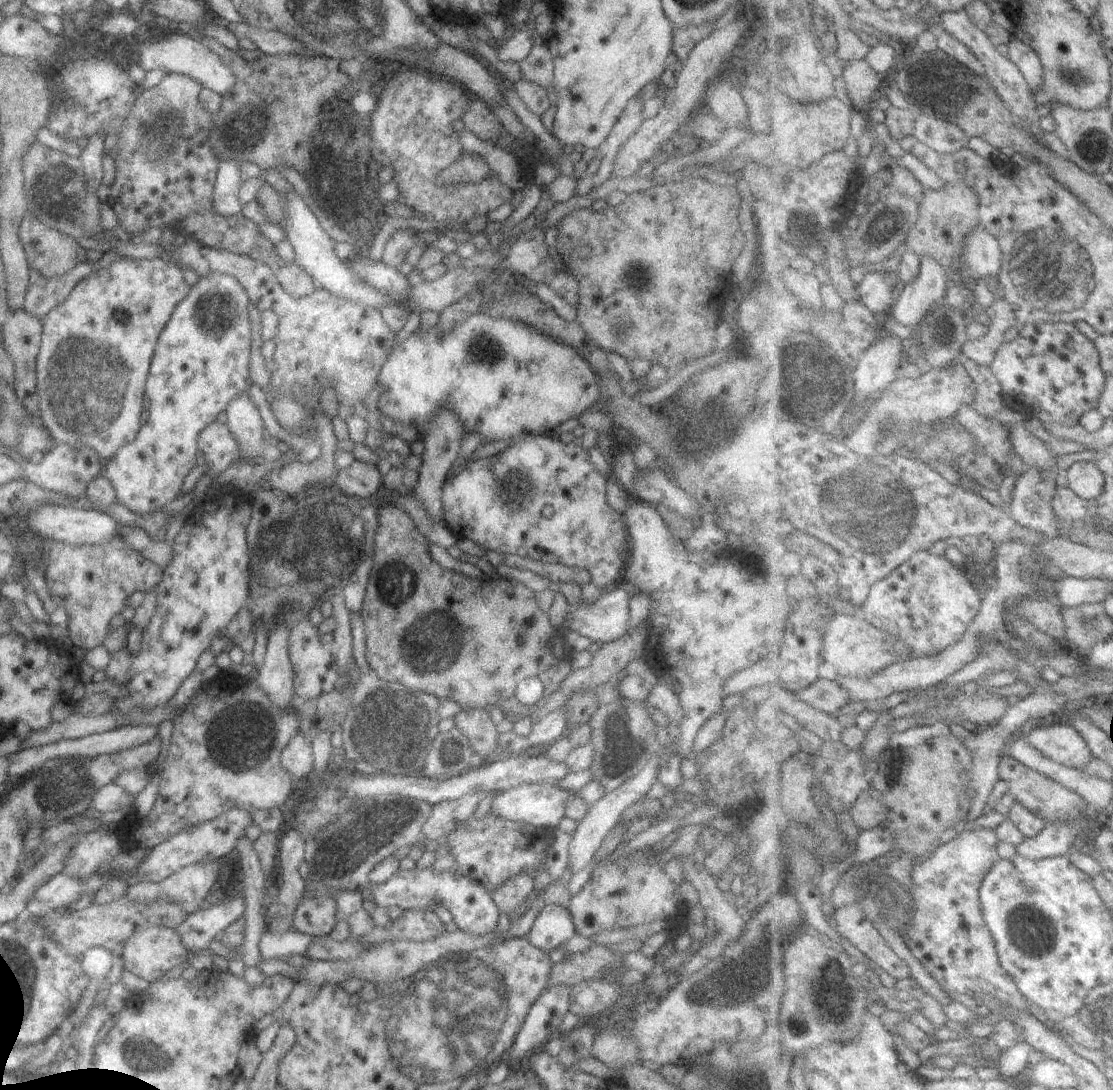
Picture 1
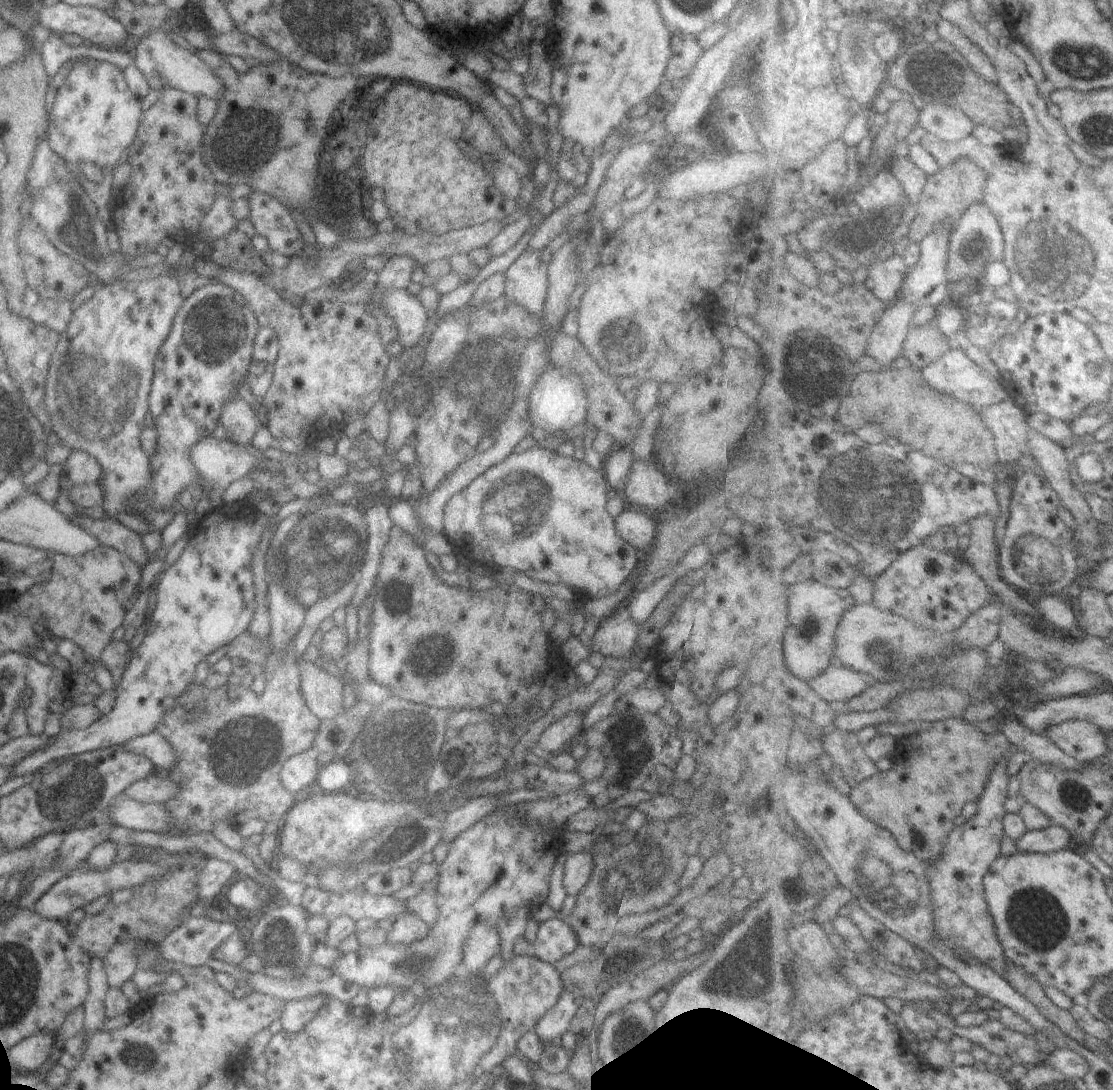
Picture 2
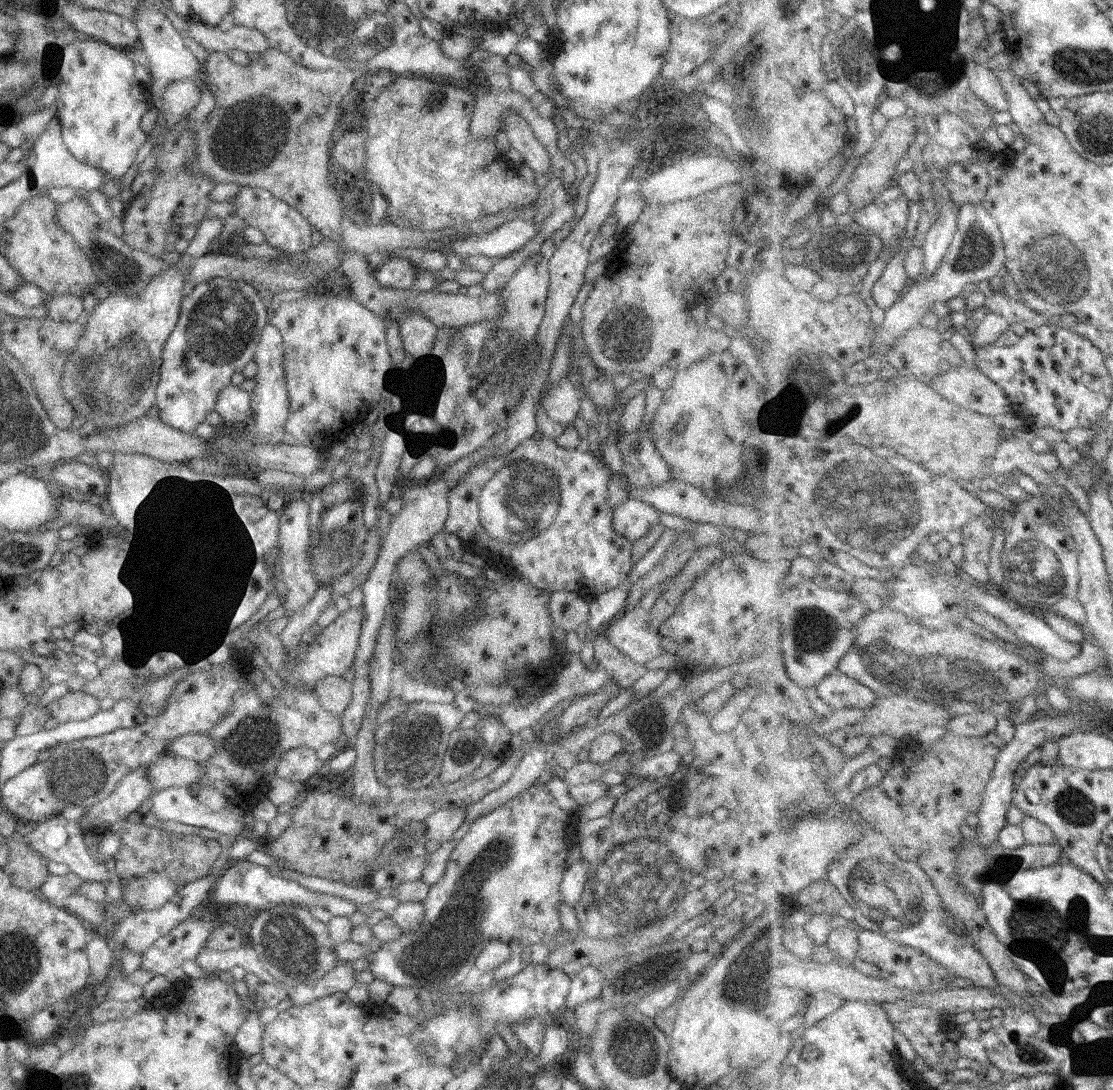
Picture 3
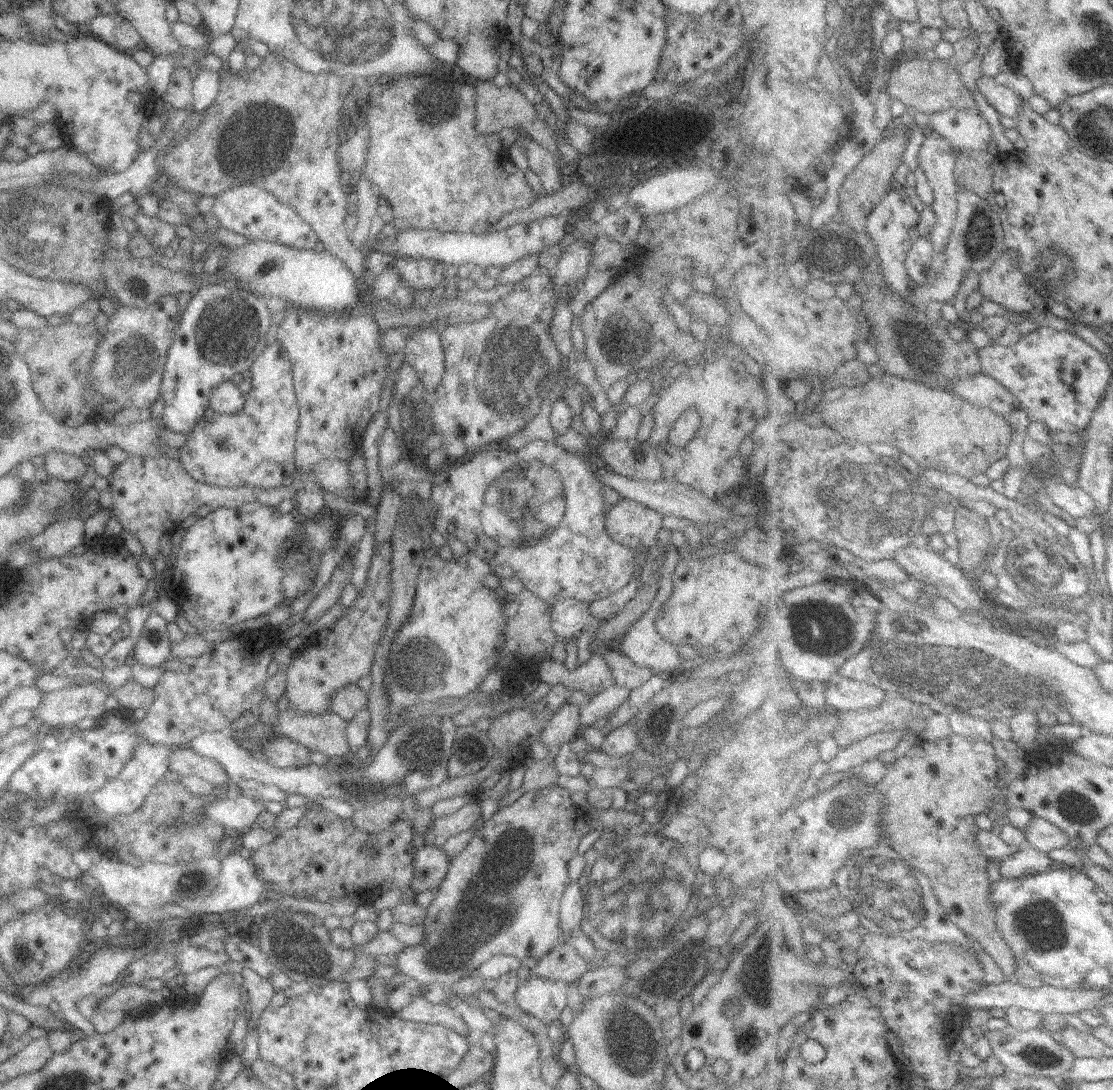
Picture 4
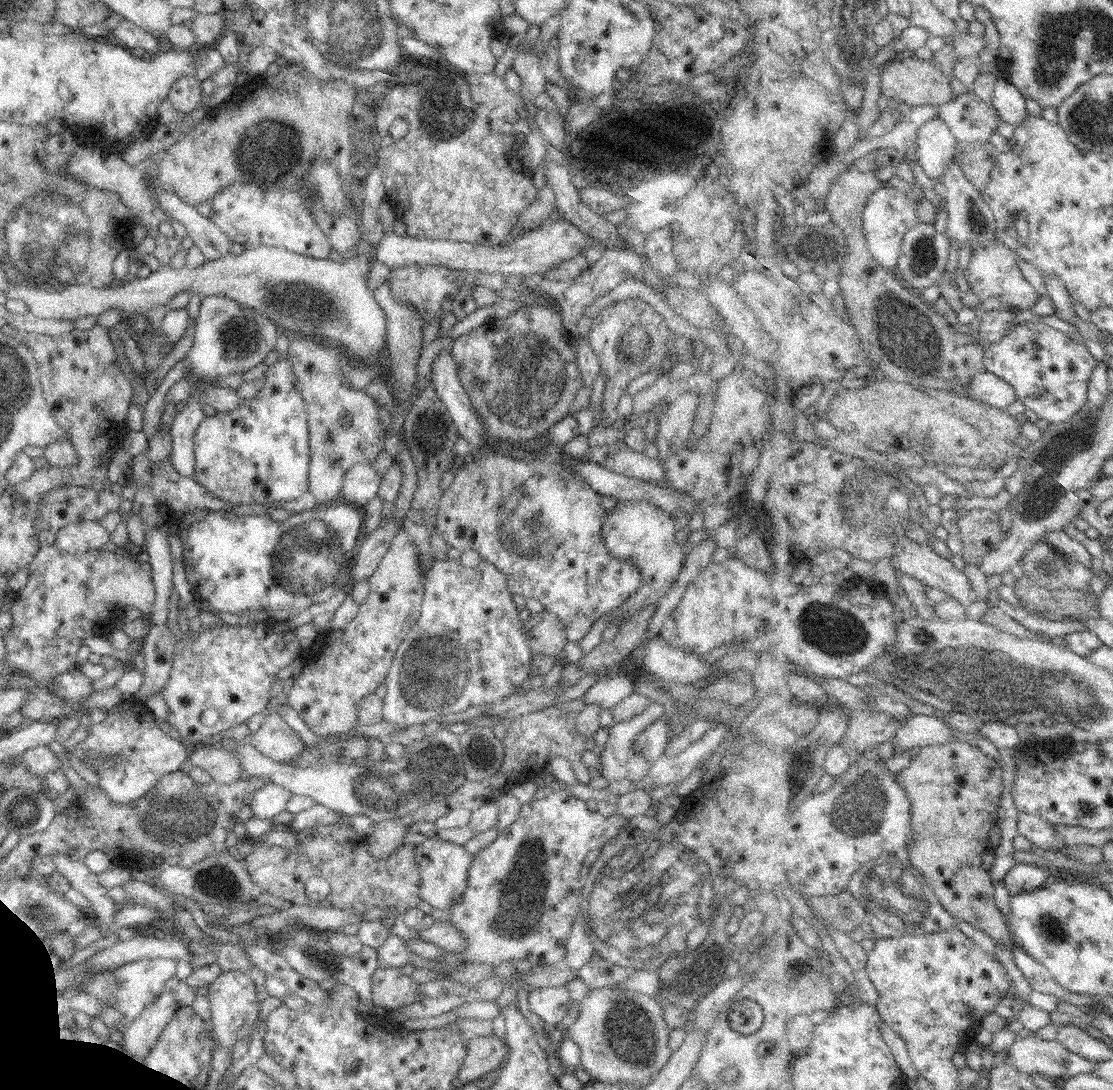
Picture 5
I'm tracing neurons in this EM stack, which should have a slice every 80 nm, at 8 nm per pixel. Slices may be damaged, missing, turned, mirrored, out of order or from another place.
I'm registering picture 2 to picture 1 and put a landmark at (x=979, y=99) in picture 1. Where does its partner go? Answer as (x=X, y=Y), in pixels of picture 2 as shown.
(x=981, y=89)

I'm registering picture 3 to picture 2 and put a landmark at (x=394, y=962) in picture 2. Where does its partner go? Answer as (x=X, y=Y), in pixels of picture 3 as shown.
(x=396, y=952)

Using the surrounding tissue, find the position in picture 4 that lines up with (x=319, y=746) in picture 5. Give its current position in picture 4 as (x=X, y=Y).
(x=311, y=741)

